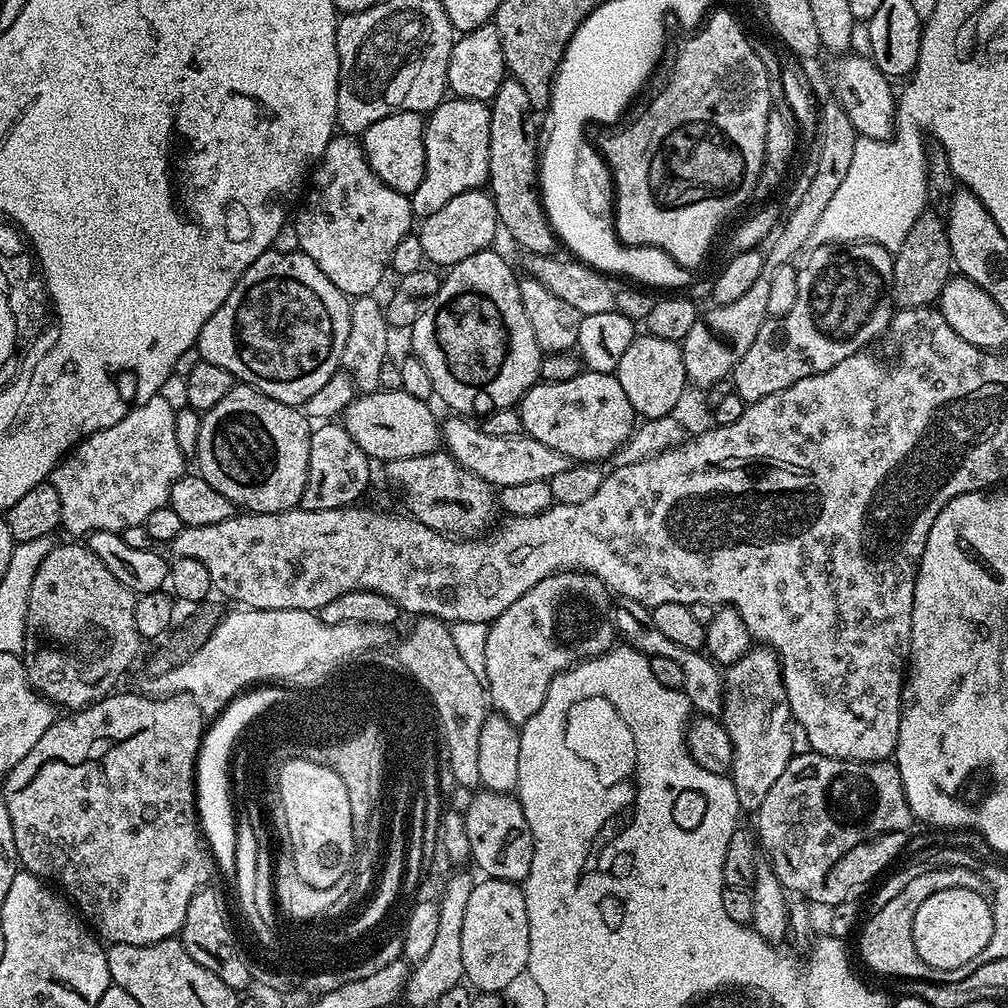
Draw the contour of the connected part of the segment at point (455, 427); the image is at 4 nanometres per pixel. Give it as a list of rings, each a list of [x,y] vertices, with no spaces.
[[[459,414],[449,415],[449,420],[446,419],[442,424],[442,444],[449,456],[453,456],[459,464],[466,470],[470,470],[474,474],[478,474],[480,478],[486,481],[487,484],[495,486],[497,489],[505,488],[506,486],[522,486],[522,482],[538,482],[539,480],[550,481],[554,478],[554,474],[558,474],[558,470],[566,470],[570,466],[569,458],[566,454],[562,454],[558,450],[554,450],[550,446],[546,446],[546,442],[538,442],[538,438],[521,434],[518,436],[507,436],[506,438],[497,438],[494,434],[486,434],[479,426],[479,423],[473,422],[471,419],[465,418]]]

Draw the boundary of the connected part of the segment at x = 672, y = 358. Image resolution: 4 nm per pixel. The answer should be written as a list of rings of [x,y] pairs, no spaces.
[[[637,334],[634,342],[630,342],[614,374],[618,382],[622,382],[622,390],[626,398],[630,398],[630,406],[636,411],[637,417],[644,420],[671,416],[678,398],[690,384],[684,365],[683,347],[675,340],[647,334]]]

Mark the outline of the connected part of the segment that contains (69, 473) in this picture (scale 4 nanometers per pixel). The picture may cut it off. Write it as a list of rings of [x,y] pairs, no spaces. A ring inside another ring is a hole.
[[[164,395],[155,396],[146,402],[129,408],[128,413],[114,426],[98,430],[80,441],[52,471],[50,482],[58,490],[58,499],[62,502],[63,531],[68,531],[72,538],[87,537],[89,532],[106,530],[124,533],[130,526],[145,525],[154,510],[168,504],[168,495],[174,482],[185,475],[186,455],[179,449],[175,437],[176,409],[166,402]]]

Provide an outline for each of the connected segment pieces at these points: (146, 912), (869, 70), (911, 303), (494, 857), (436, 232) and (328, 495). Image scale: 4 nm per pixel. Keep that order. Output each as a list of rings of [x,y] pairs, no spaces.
[[[119,692],[109,694],[87,708],[57,718],[46,734],[34,742],[34,750],[30,750],[30,754],[26,754],[26,758],[22,758],[22,762],[15,764],[3,777],[2,795],[6,798],[6,810],[10,810],[10,826],[14,830],[19,867],[55,885],[75,905],[79,915],[95,929],[101,941],[146,946],[173,939],[179,933],[186,922],[186,906],[190,906],[190,898],[194,898],[194,894],[211,881],[208,879],[212,872],[214,876],[212,853],[200,830],[200,813],[196,810],[196,755],[200,753],[200,742],[206,731],[206,718],[194,698],[186,694],[157,698],[152,694],[139,696],[136,692]]]
[[[844,54],[839,57],[836,69],[832,72],[832,88],[836,91],[835,99],[850,118],[860,136],[887,140],[893,135],[894,121],[898,101],[892,97],[893,81],[878,70],[867,55],[852,56]]]
[[[931,211],[921,213],[914,226],[907,231],[902,246],[893,253],[890,295],[899,309],[933,305],[952,274],[952,251],[949,248],[947,227],[945,221],[941,217],[939,219],[935,211]]]
[[[480,790],[469,802],[468,808],[463,809],[466,822],[466,835],[470,838],[470,850],[472,851],[471,863],[477,864],[484,871],[485,877],[494,880],[510,880],[522,882],[530,874],[530,862],[534,858],[534,842],[530,822],[526,822],[526,814],[522,810],[519,799],[507,792],[490,792]]]
[[[471,188],[469,192],[450,198],[450,202],[442,206],[442,210],[423,217],[418,224],[424,259],[440,270],[452,268],[462,262],[462,258],[470,258],[470,254],[489,251],[493,247],[492,239],[496,232],[498,233],[496,203],[487,191],[478,188]]]
[[[324,422],[313,427],[306,490],[302,490],[299,507],[322,510],[355,505],[359,501],[356,499],[368,488],[368,479],[372,476],[371,466],[370,457],[362,450],[362,446],[358,446],[358,442],[354,442],[354,438],[350,438],[343,423]]]

